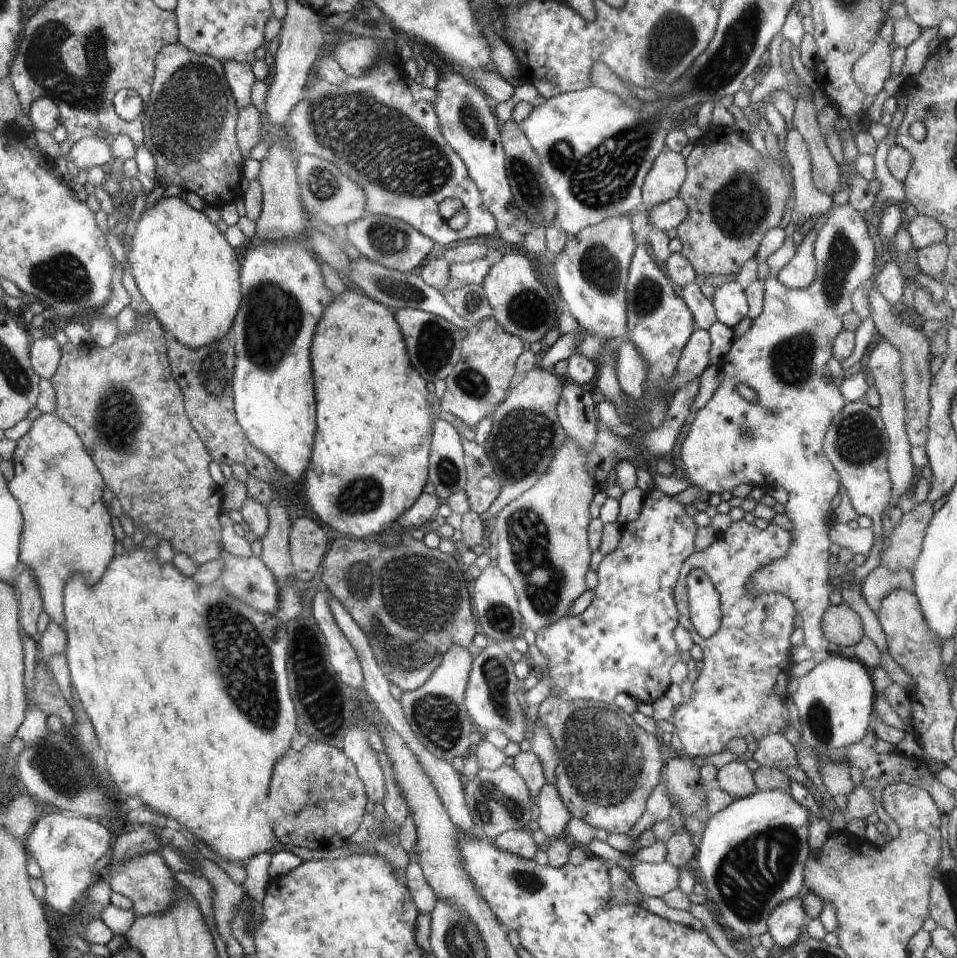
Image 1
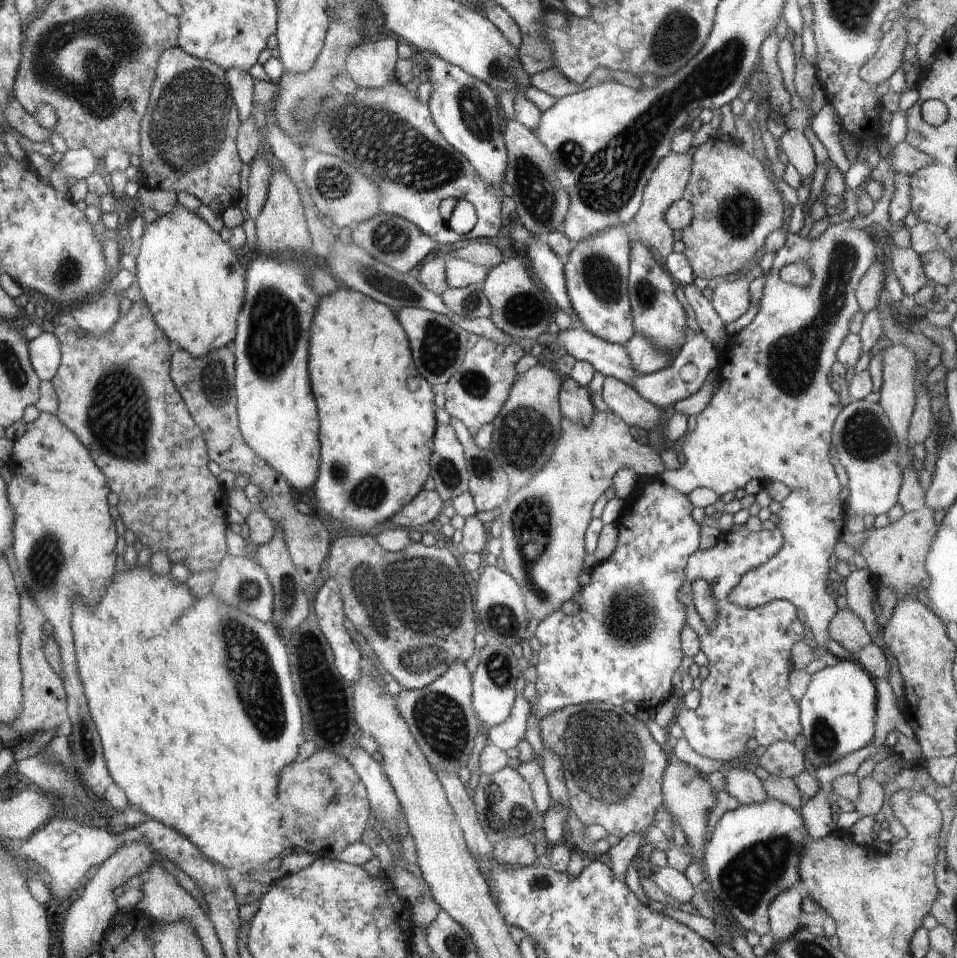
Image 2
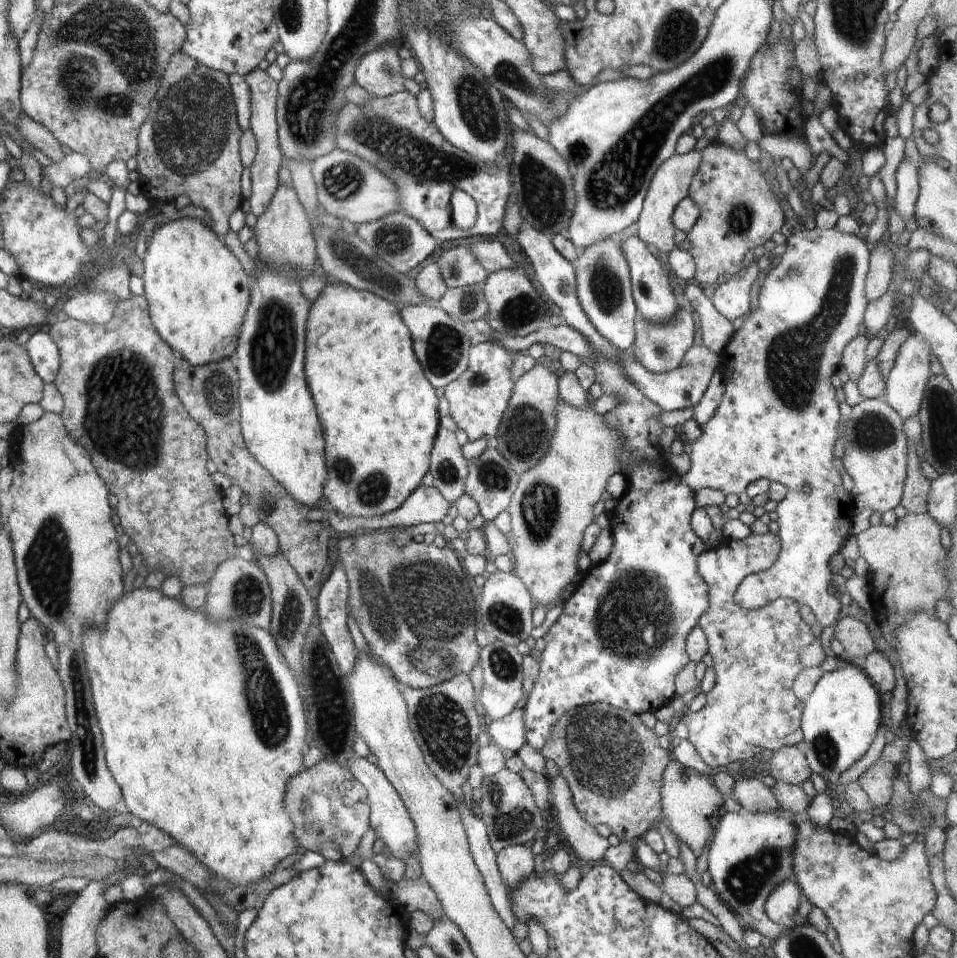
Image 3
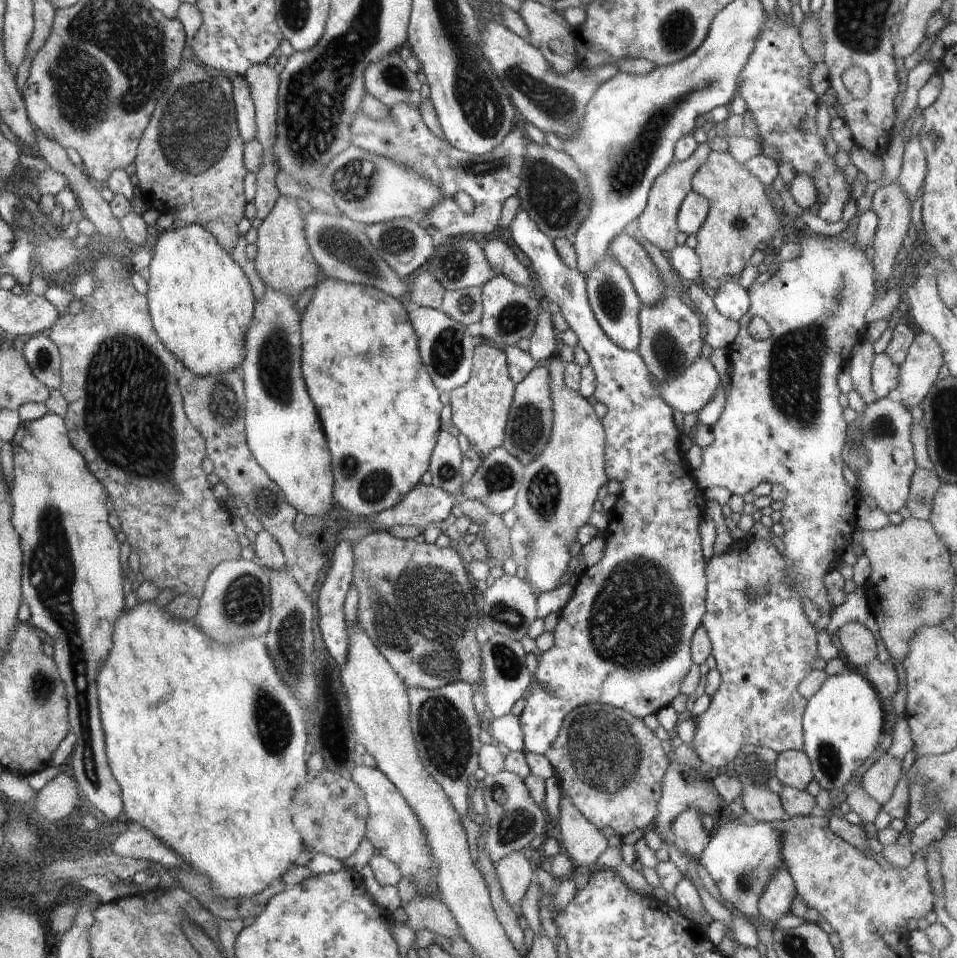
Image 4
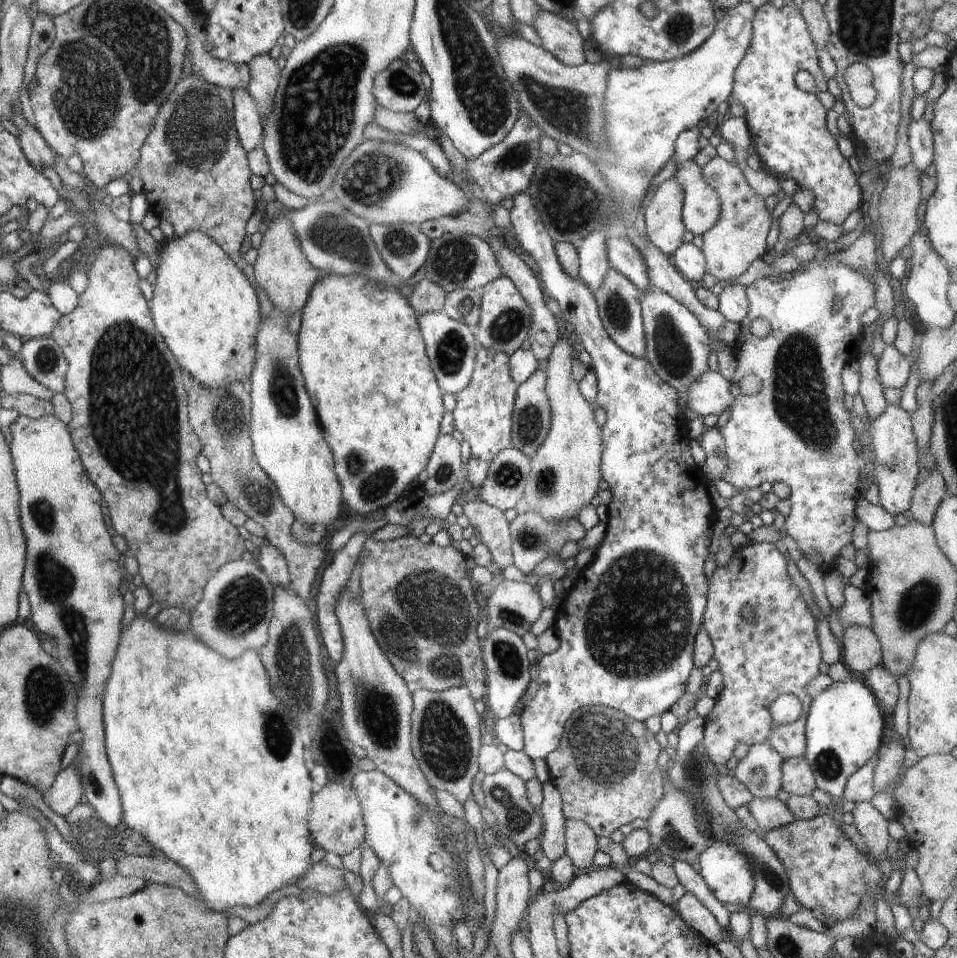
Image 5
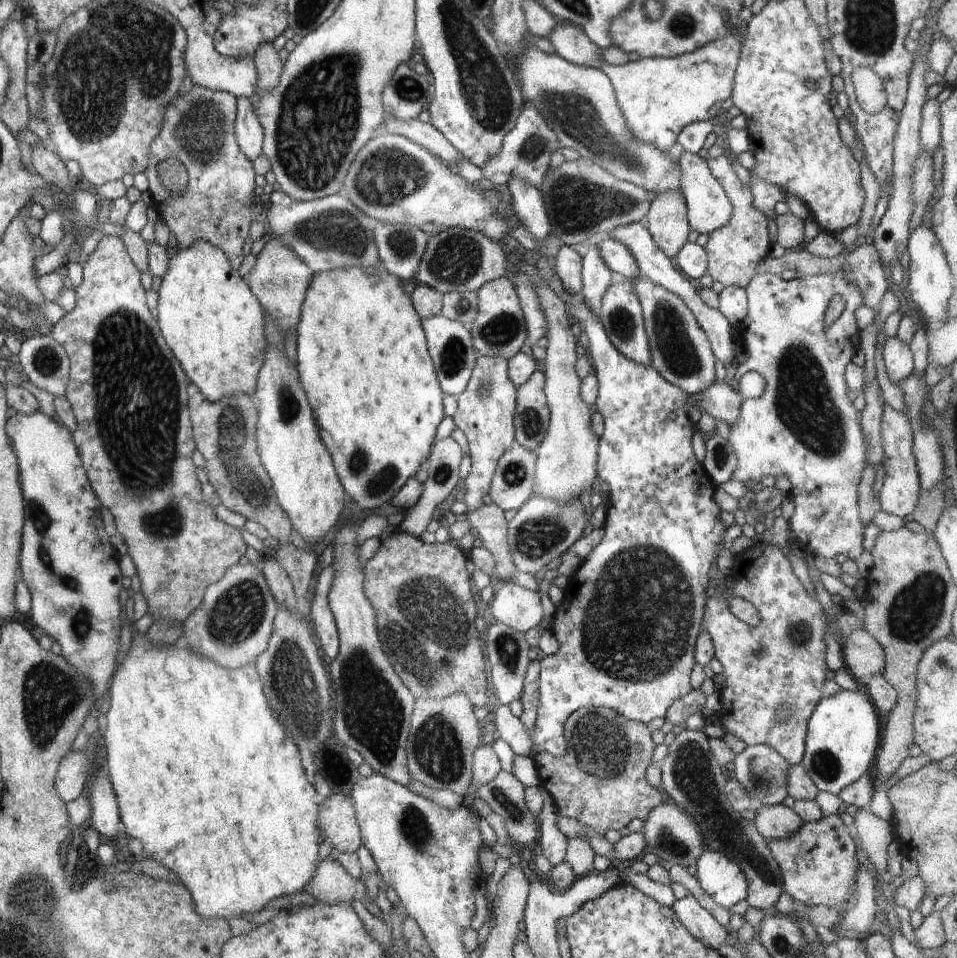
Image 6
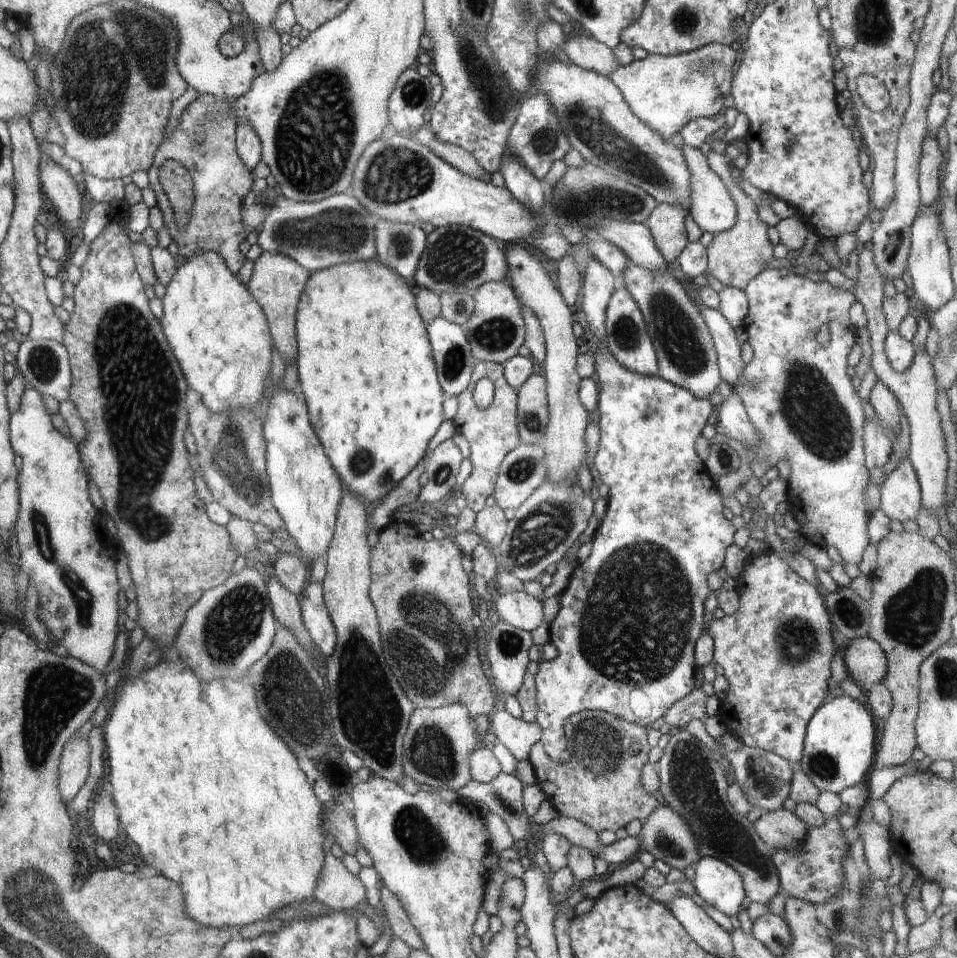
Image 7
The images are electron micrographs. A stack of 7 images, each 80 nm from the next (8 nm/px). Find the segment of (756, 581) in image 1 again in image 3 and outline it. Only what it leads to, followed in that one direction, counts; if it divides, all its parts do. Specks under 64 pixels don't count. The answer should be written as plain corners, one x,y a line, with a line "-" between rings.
836,228
814,229
811,231
808,229
800,230
788,238
786,246
788,248
786,254
780,258
777,266
761,282
757,310
753,314
747,313
741,327
734,333
732,340
720,354
720,371
723,374
726,391
722,400
720,400
720,405
714,416
712,416
709,422
700,425
702,436
696,442
690,443
690,448
692,448
690,454
691,467
687,473
679,477
693,491
710,487
720,490
725,495
736,494
736,496
744,492
748,484
752,484
752,482
760,480
760,478
768,478
770,481
775,480
786,486
787,494
777,505
777,522
780,527
778,536
781,540
778,560
768,570
748,575
736,589
735,601
740,603
740,606
757,609
766,606
767,603
772,603
773,600
780,597
791,598
800,605
810,606
810,610
816,616
816,620
825,629
827,626
834,625
837,622
837,616
842,607
831,582
832,572
830,571
829,562
830,558
842,548
848,536
851,535
854,510
854,506
852,506
853,498
850,492
844,489
842,477
836,468
837,466
834,464
834,459
836,459
834,457
834,446
836,446
838,439
841,438
839,435
841,416
839,403
836,399
836,389
832,386
830,378
832,378
833,374
836,374
838,367
841,366
840,362
846,345
859,335
858,328
860,328
860,324
863,322
864,313
869,303
869,300
866,298
865,280
870,270
869,258
871,252
864,243
862,236
859,234
844,234

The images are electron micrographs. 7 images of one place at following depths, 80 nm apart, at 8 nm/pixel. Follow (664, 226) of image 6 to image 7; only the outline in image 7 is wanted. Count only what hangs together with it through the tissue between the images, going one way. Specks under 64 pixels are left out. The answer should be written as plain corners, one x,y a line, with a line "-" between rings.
659,203
648,216
647,228
654,245
670,266
678,260
680,252
689,244
685,224
688,214
689,208

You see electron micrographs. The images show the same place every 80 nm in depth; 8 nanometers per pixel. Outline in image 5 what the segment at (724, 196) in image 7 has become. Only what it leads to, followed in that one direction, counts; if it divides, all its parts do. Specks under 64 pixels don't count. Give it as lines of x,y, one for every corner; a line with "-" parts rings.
694,160
683,162
675,178
684,191
683,223
692,234
704,234
721,215
721,198
704,178
702,167

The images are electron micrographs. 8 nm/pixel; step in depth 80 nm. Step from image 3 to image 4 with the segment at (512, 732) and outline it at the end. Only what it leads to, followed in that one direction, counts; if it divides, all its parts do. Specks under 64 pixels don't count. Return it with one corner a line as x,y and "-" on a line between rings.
510,713
503,717
487,717
486,719
495,743
502,743
511,751
525,751
523,730
518,715

